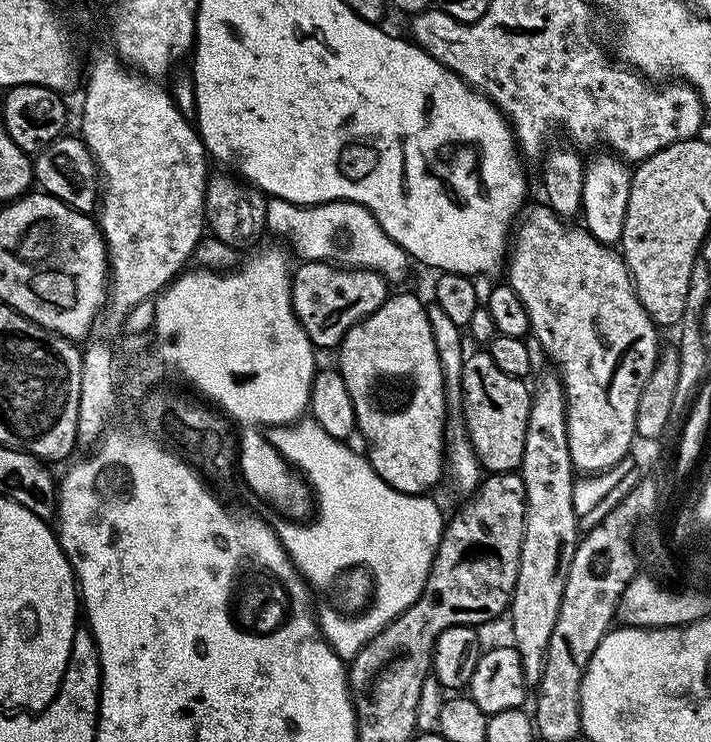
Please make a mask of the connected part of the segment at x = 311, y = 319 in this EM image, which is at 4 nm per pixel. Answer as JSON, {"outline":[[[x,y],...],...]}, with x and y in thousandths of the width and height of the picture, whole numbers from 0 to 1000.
{"outline":[[[428,353],[411,379],[411,422],[446,470],[471,470],[505,431],[536,415],[549,398],[547,379],[515,361],[487,361],[454,353]]]}

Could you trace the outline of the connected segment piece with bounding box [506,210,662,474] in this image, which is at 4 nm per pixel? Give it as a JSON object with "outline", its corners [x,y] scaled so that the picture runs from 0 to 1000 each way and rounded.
{"outline":[[[775,283],[767,287],[761,296],[733,295],[724,303],[712,345],[712,383],[734,407],[747,451],[757,456],[769,484],[782,489],[781,500],[793,516],[793,539],[799,544],[796,580],[806,632],[816,639],[845,637],[890,608],[897,536],[931,473],[923,449],[925,438],[897,407],[878,348],[865,333],[841,326],[826,307],[809,307],[799,302],[805,299],[795,299]]]}

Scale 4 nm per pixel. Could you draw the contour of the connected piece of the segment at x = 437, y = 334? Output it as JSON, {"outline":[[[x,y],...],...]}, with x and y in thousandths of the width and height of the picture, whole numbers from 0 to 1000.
{"outline":[[[608,412],[602,415],[602,433],[610,450],[610,466],[616,472],[616,488],[624,500],[624,531],[627,535],[627,642],[636,646],[636,652],[647,663],[662,666],[675,655],[678,632],[672,617],[667,612],[664,598],[658,594],[658,581],[653,578],[653,563],[647,554],[650,550],[650,535],[647,532],[647,505],[653,492],[655,468],[647,460],[650,445],[622,423],[622,418]]]}

